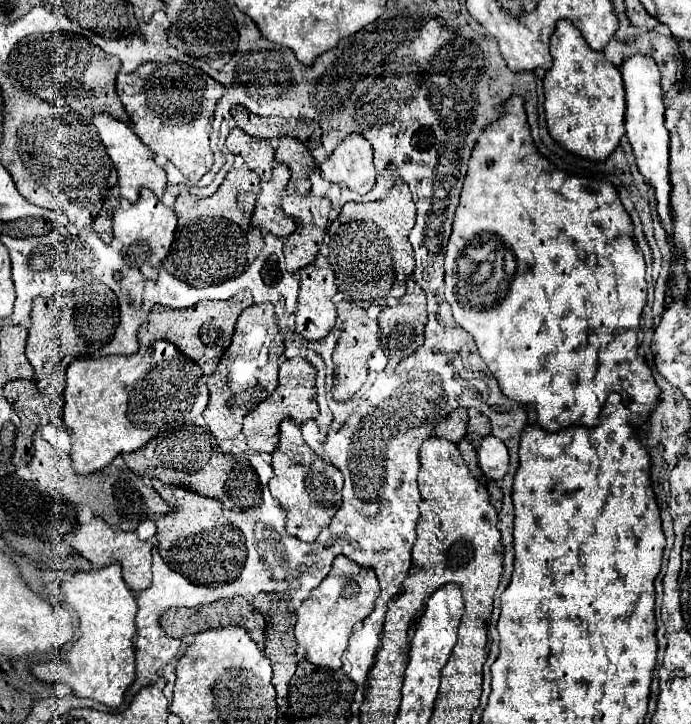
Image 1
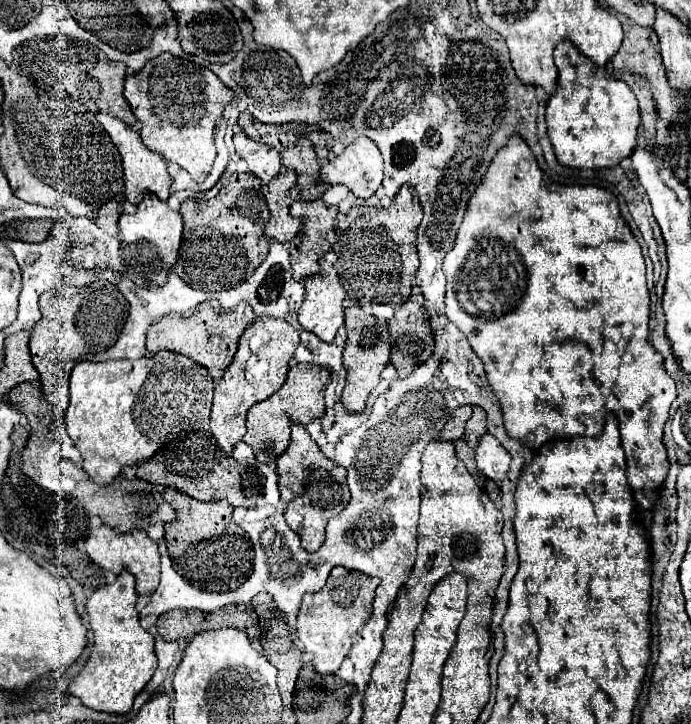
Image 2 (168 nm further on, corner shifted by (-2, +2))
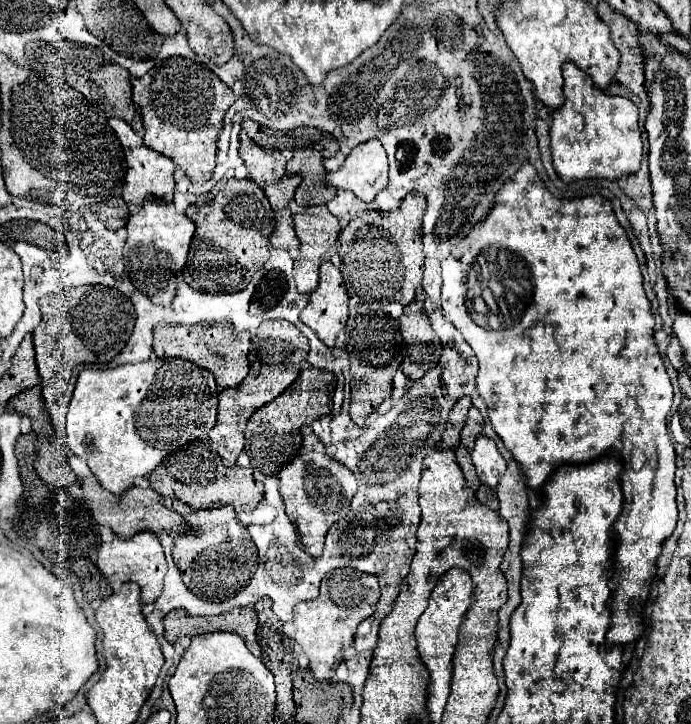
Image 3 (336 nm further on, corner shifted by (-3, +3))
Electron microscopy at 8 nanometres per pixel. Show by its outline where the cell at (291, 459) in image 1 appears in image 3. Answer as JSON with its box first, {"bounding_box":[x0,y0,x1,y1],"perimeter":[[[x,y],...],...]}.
{"bounding_box":[278,426,356,558],"perimeter":[[[302,426],[300,432],[302,446],[298,454],[292,458],[290,464],[278,470],[279,491],[286,504],[286,514],[300,534],[304,550],[310,556],[318,558],[322,554],[324,536],[328,528],[350,512],[350,500],[356,494],[356,478],[346,466],[342,466],[326,454],[322,442],[316,438],[310,426]]]}

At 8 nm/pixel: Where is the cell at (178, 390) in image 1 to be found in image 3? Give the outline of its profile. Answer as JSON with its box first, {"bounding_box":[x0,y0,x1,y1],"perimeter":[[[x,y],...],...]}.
{"bounding_box":[66,358,214,494],"perimeter":[[[180,358],[144,364],[122,364],[104,372],[80,372],[68,408],[66,442],[76,456],[88,462],[92,474],[100,480],[102,488],[112,494],[120,494],[133,484],[136,476],[150,474],[164,456],[174,456],[176,452],[182,452],[190,442],[198,442],[202,436],[206,436],[206,432],[210,432],[214,416],[208,418],[208,390],[208,370],[200,366],[184,366]]]}

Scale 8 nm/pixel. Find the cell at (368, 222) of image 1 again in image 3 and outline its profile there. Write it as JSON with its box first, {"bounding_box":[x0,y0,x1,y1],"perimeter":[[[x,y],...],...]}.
{"bounding_box":[327,172,428,322],"perimeter":[[[407,172],[405,191],[386,191],[387,185],[370,202],[360,200],[350,190],[336,188],[336,196],[327,203],[330,213],[342,223],[348,223],[362,215],[362,218],[358,218],[358,222],[362,224],[352,226],[346,240],[342,236],[342,242],[338,242],[334,256],[330,256],[330,260],[342,270],[342,278],[348,284],[348,320],[400,322],[422,282],[424,252],[420,246],[420,226],[422,216],[426,216],[428,200],[422,192],[412,190],[412,172]]]}

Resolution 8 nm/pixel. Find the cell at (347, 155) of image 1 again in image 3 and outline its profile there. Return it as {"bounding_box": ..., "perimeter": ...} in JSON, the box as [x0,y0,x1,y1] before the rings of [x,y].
{"bounding_box":[326,140,388,202],"perimeter":[[[378,140],[358,144],[336,172],[326,174],[326,184],[354,192],[370,202],[388,184],[388,160]]]}

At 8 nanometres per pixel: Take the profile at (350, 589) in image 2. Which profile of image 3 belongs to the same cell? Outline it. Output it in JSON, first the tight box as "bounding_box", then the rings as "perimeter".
{"bounding_box":[294,567,380,681],"perimeter":[[[344,567],[328,572],[322,580],[320,596],[316,600],[298,602],[294,606],[295,641],[306,652],[309,668],[318,680],[324,681],[336,672],[338,664],[344,660],[344,650],[352,646],[356,626],[362,620],[370,618],[376,610],[380,596],[378,578],[372,576],[372,580],[360,580],[365,572],[356,570],[358,576],[354,576],[354,570],[356,569]]]}

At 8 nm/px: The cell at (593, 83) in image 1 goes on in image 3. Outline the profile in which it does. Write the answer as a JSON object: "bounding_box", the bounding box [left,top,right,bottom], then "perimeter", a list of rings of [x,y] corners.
{"bounding_box":[550,62,642,182],"perimeter":[[[574,62],[562,64],[564,74],[564,104],[552,112],[550,124],[550,148],[554,158],[554,168],[564,182],[582,180],[582,178],[610,178],[618,180],[624,174],[634,174],[640,168],[642,160],[642,138],[638,126],[638,106],[630,98],[622,96],[608,96],[606,90],[594,86],[592,78],[576,68]]]}

